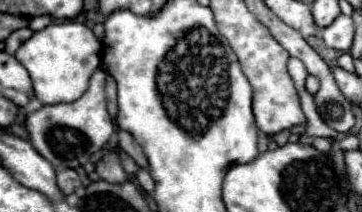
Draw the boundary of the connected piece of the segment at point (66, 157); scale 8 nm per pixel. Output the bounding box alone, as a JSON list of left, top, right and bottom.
[26,69,114,169]

